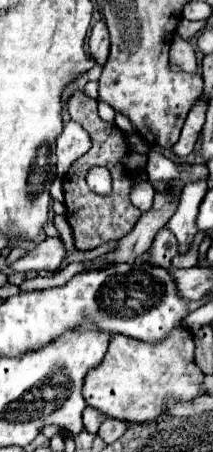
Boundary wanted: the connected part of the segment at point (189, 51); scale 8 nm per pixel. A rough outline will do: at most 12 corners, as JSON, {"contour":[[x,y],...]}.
{"contour":[[176,34],[169,62],[185,72],[197,72],[195,51]]}

